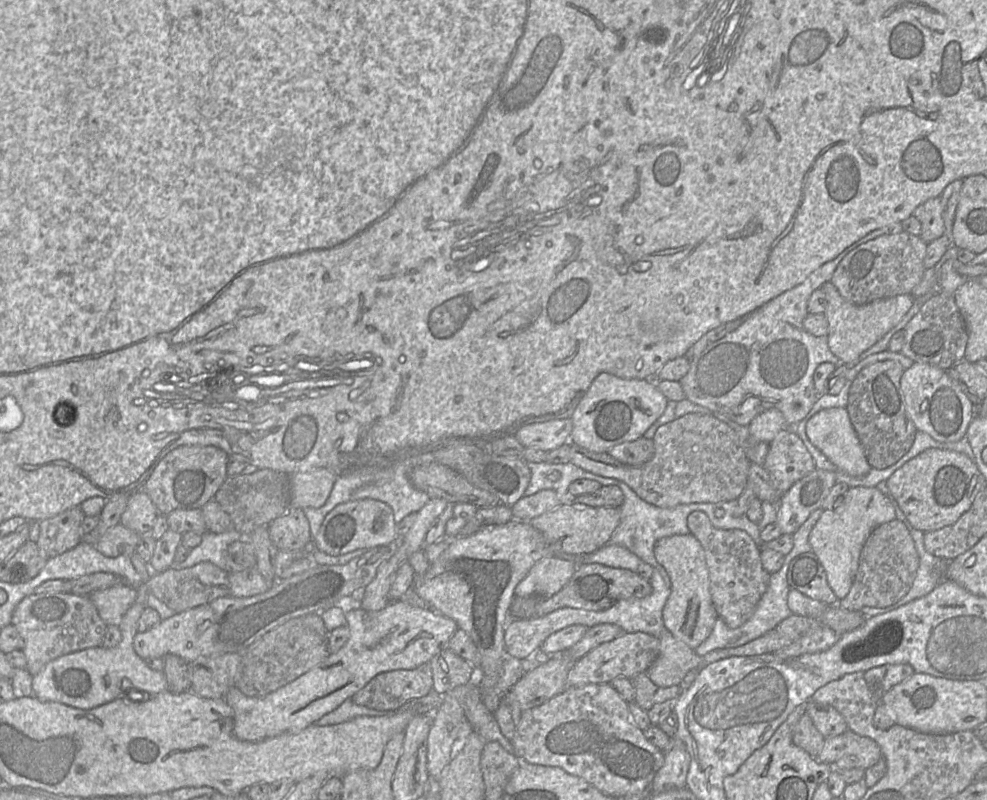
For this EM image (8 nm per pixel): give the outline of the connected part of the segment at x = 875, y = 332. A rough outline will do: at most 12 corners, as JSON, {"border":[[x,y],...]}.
{"border":[[831,281],[828,347],[853,361],[903,318],[904,294],[855,305]]}

